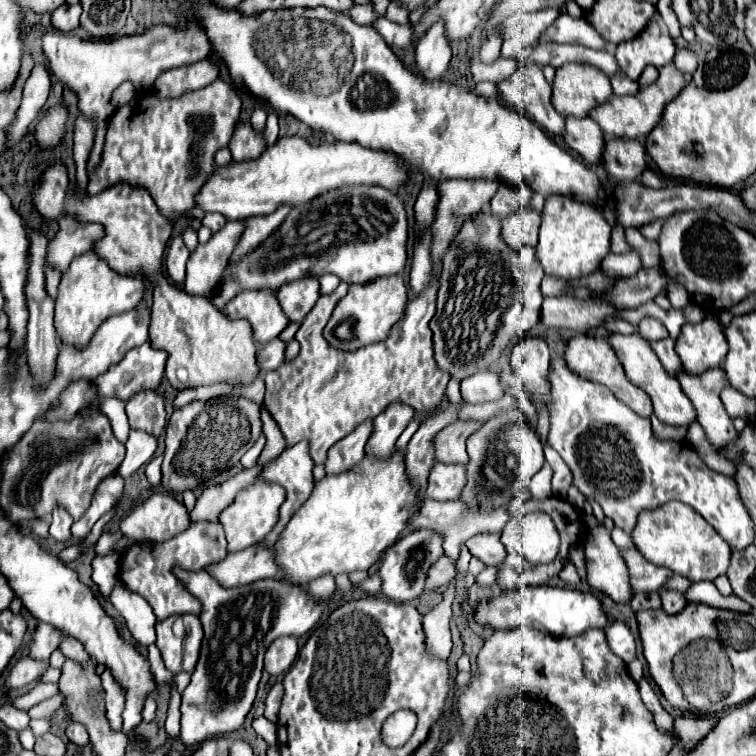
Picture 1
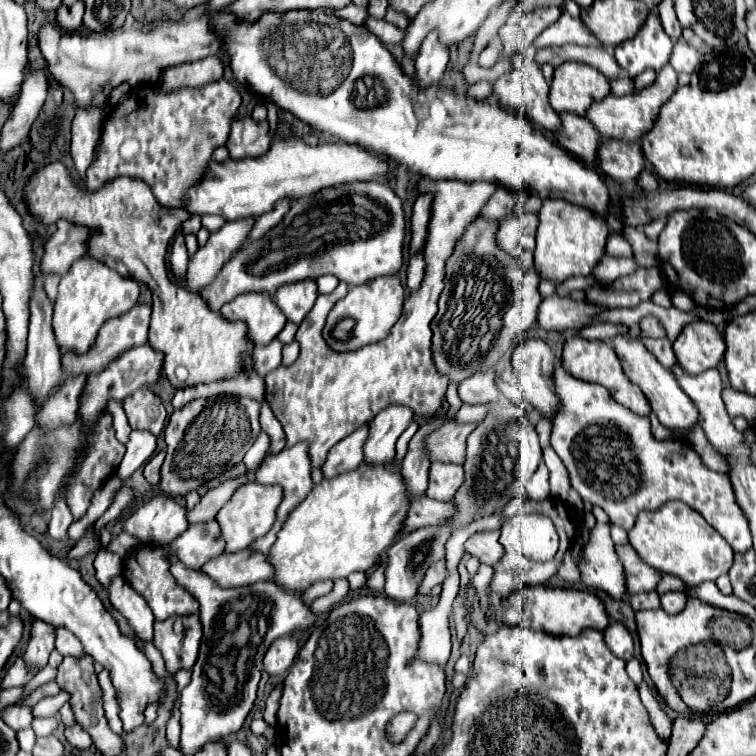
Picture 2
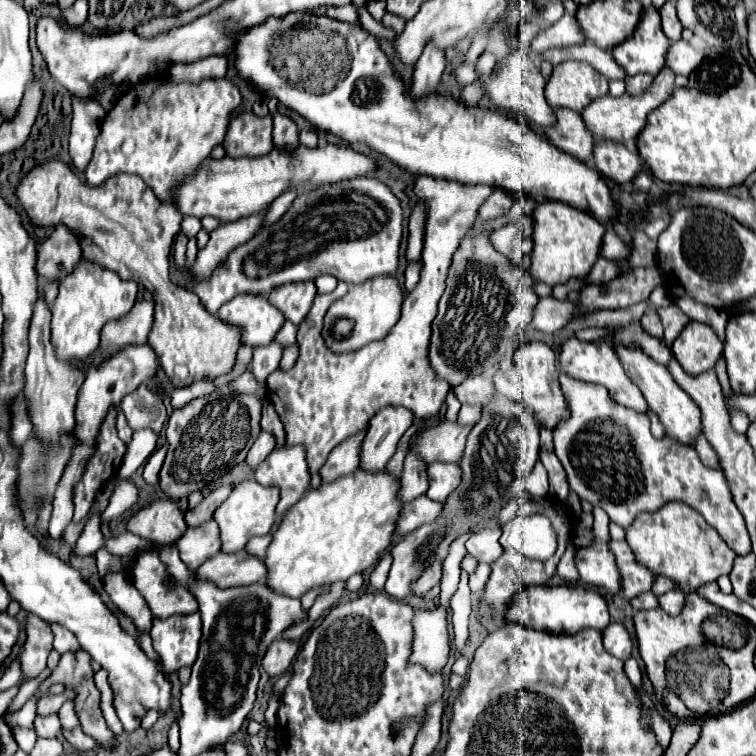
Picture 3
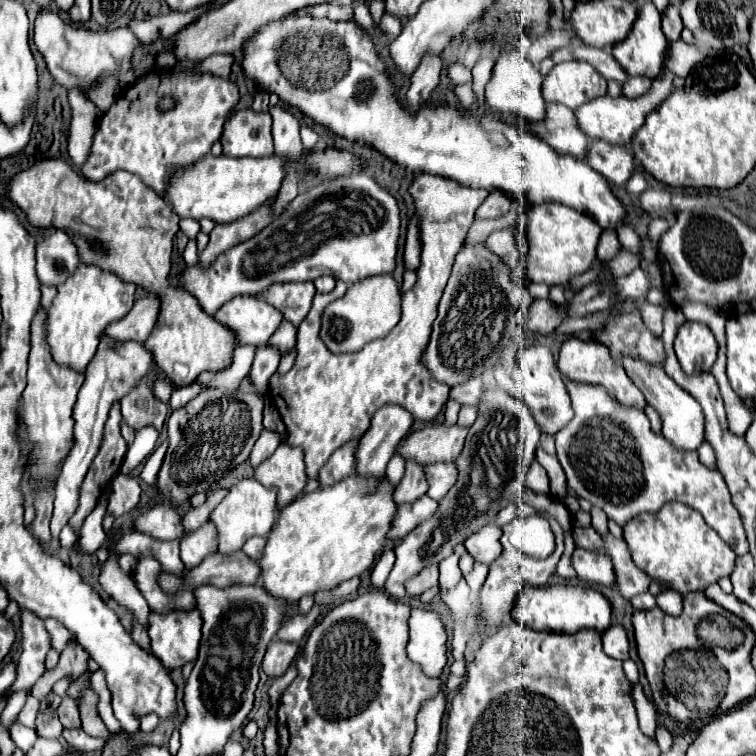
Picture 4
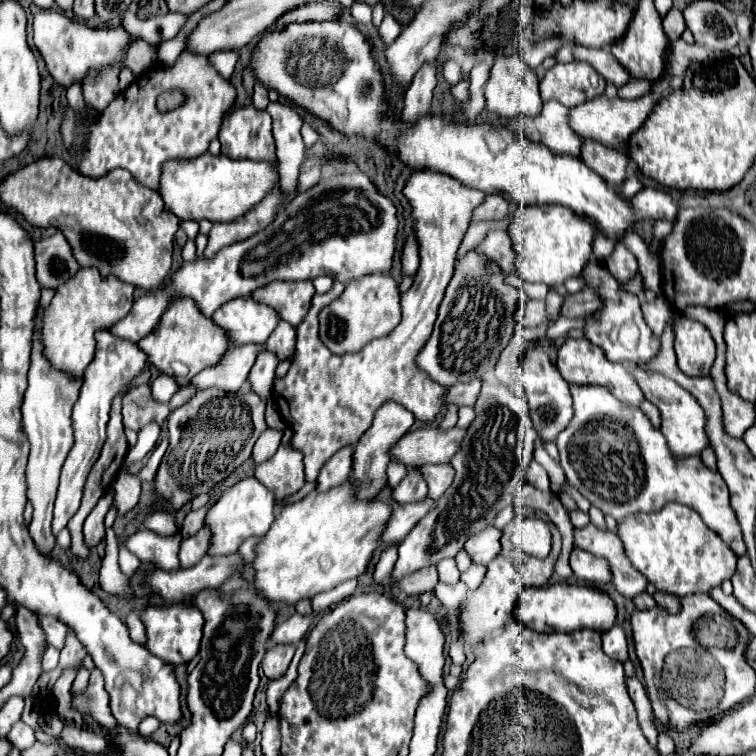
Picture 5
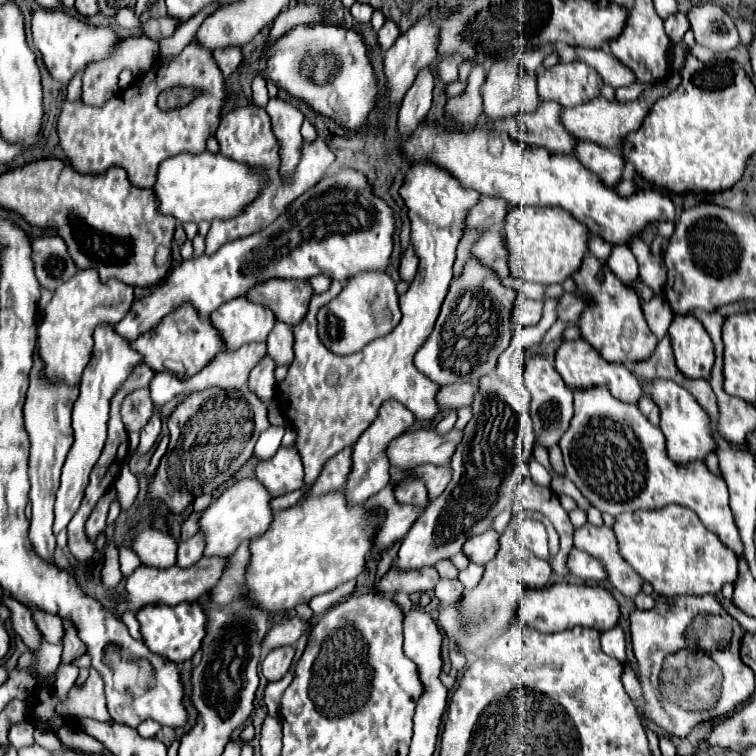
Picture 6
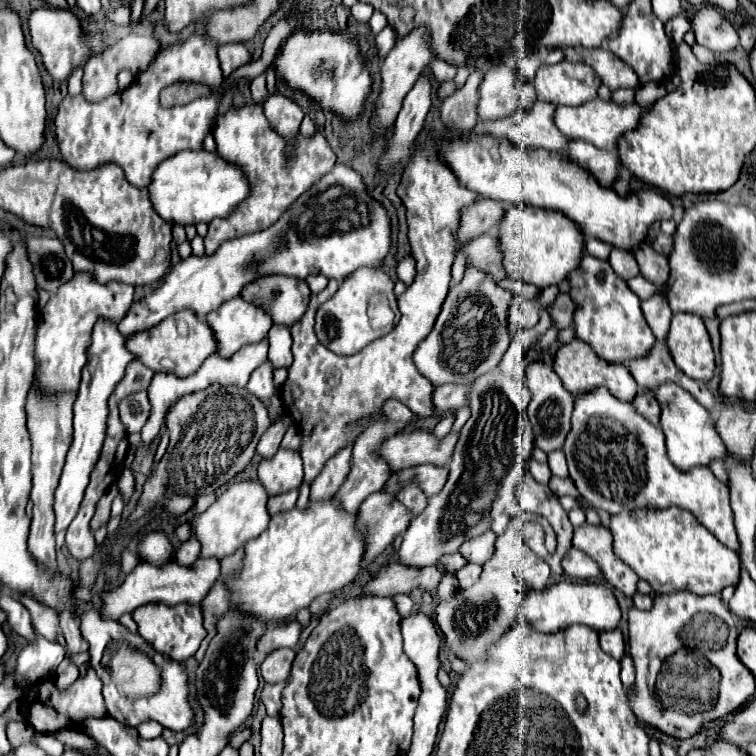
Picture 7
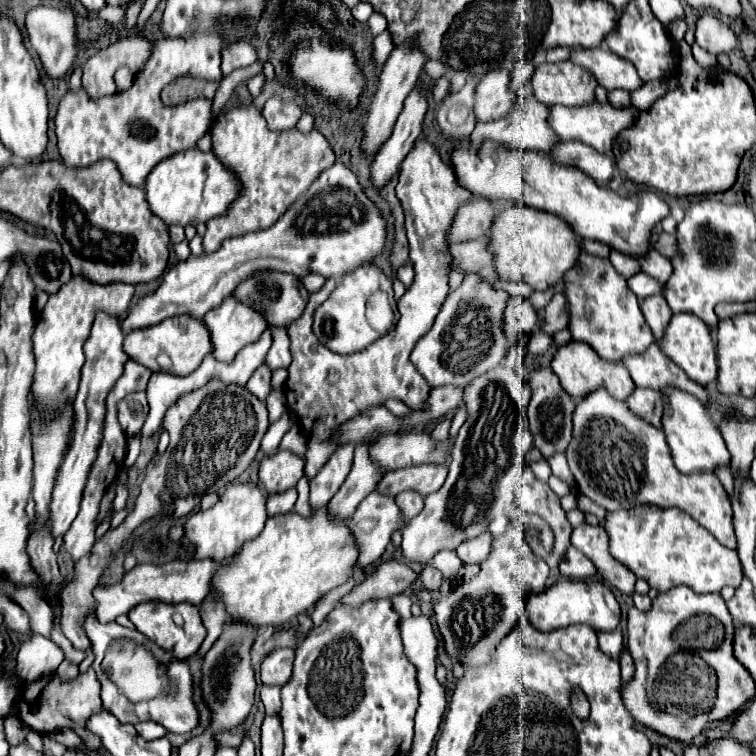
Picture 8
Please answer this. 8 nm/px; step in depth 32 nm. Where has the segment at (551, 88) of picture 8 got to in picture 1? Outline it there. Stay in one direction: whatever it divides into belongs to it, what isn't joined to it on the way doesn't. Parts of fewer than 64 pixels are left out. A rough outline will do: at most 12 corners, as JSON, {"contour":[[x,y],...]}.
{"contour":[[564,64],[552,82],[562,116],[588,116],[612,96],[590,64]]}

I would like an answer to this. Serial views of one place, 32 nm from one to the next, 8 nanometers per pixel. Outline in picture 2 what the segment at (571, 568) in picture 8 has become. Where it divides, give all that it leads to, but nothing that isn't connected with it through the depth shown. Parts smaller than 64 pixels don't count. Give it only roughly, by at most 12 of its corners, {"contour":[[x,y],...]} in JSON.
{"contour":[[593,506],[596,525],[580,554],[588,588],[612,598],[626,592],[624,568],[610,538],[610,520]]}

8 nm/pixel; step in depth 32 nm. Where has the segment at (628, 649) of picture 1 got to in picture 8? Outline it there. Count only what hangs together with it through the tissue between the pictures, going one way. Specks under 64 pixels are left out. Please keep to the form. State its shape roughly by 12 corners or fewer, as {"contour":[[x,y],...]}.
{"contour":[[620,630],[598,632],[604,654],[618,660],[624,646]]}

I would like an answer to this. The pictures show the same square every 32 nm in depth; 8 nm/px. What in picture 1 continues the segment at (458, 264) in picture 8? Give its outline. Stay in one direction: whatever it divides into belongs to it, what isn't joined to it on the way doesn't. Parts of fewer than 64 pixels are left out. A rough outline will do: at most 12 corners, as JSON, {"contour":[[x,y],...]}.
{"contour":[[540,212],[502,220],[502,240],[518,252],[536,246]]}

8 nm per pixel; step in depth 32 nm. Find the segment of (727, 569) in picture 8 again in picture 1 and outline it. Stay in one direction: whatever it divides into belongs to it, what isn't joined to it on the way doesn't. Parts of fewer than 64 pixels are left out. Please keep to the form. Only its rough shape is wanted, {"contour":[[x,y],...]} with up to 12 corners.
{"contour":[[688,504],[644,510],[636,550],[690,582],[726,574],[732,550]]}

